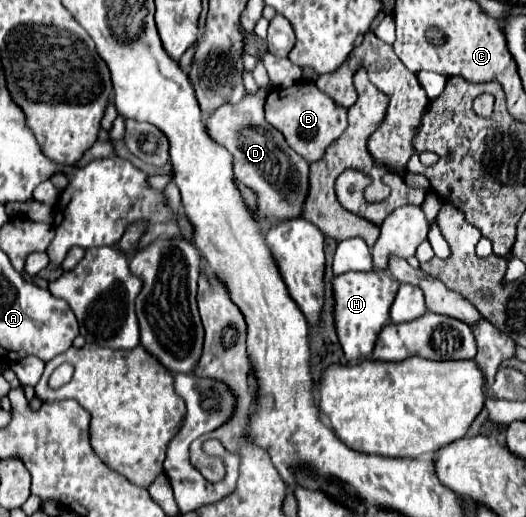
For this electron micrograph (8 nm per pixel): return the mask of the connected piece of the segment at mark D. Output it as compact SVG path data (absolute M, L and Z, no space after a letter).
M259 89L255 97L245 95L239 105L223 105L217 109L217 113L211 117L211 137L233 153L235 177L241 185L249 187L257 195L259 217L269 221L269 225L279 225L283 221L301 217L309 191L309 163L287 145L285 137L273 129L273 125L265 121L265 97L267 93Z

